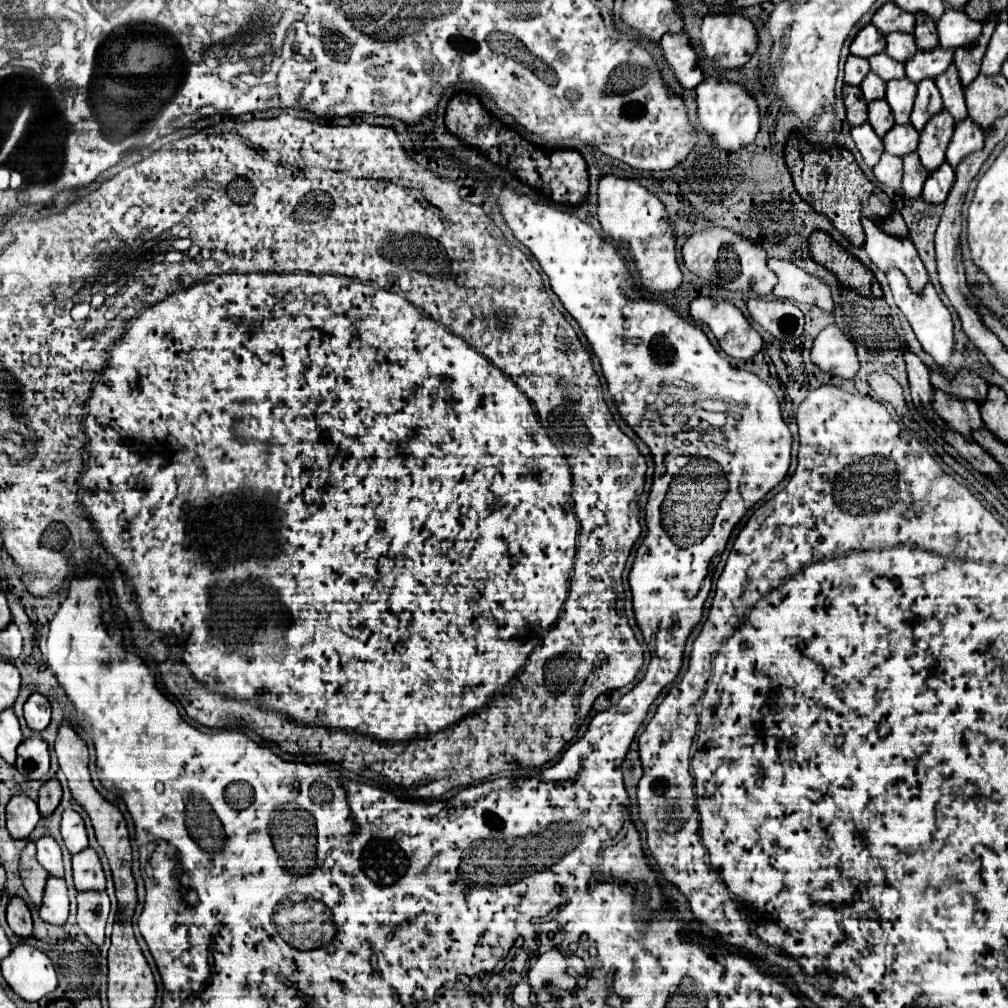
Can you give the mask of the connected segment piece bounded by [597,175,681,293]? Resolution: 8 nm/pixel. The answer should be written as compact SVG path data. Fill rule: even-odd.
M603 175L599 179L597 195L597 215L603 231L609 233L615 241L623 241L629 247L635 265L641 271L645 289L651 293L675 291L681 283L681 269L675 259L675 235L669 225L665 205L637 181L621 179L615 175Z

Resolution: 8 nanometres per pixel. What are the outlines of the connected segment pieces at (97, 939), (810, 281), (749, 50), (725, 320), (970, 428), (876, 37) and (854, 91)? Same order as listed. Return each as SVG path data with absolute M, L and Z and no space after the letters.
M79 891L77 893L77 925L97 945L103 945L105 921L109 913L109 897L105 891Z
M769 259L767 265L779 277L779 283L773 289L773 295L777 299L811 303L823 311L833 311L831 289L823 279L809 275L805 269L785 259Z
M711 13L701 25L701 45L717 67L733 69L751 59L759 37L747 17L739 13Z
M697 297L691 301L691 317L709 325L721 349L735 359L749 359L763 347L761 335L749 325L745 315L729 301Z
M933 389L933 409L947 425L967 439L971 439L975 429L983 427L979 405L973 403L973 399L953 399L953 395L945 395L943 391Z
M871 23L867 27L863 27L851 43L851 53L857 57L865 57L865 59L875 53L881 53L883 49L885 49L885 37Z
M845 85L843 103L845 103L845 111L847 111L847 121L851 125L859 125L859 123L867 121L867 103L865 103L865 97L861 95L859 87Z

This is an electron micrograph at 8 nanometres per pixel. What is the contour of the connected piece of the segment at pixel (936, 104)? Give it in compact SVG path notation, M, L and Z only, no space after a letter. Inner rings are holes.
M923 79L917 85L917 95L915 95L915 107L911 113L911 123L917 131L921 131L925 127L925 123L941 113L943 103L941 103L941 93L937 91L935 79Z

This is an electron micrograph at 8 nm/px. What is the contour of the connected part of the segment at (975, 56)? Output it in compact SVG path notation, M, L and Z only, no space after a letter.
M989 19L989 23L983 23L983 33L979 35L977 43L973 43L973 47L959 47L955 51L955 65L959 69L959 77L963 85L969 85L979 75L979 67L981 67L987 43L997 23L999 19Z

